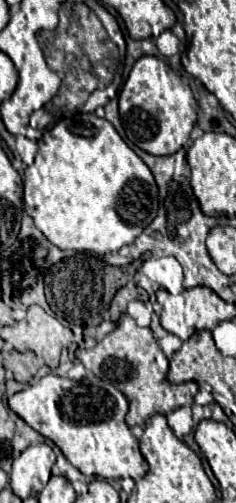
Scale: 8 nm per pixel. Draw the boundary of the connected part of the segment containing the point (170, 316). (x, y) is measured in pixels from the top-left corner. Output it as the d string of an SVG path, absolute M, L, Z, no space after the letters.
M166 292L166 296L160 300L160 322L162 322L162 328L176 334L180 340L188 340L194 330L186 324L184 320L184 298L182 294L178 296L172 296Z

